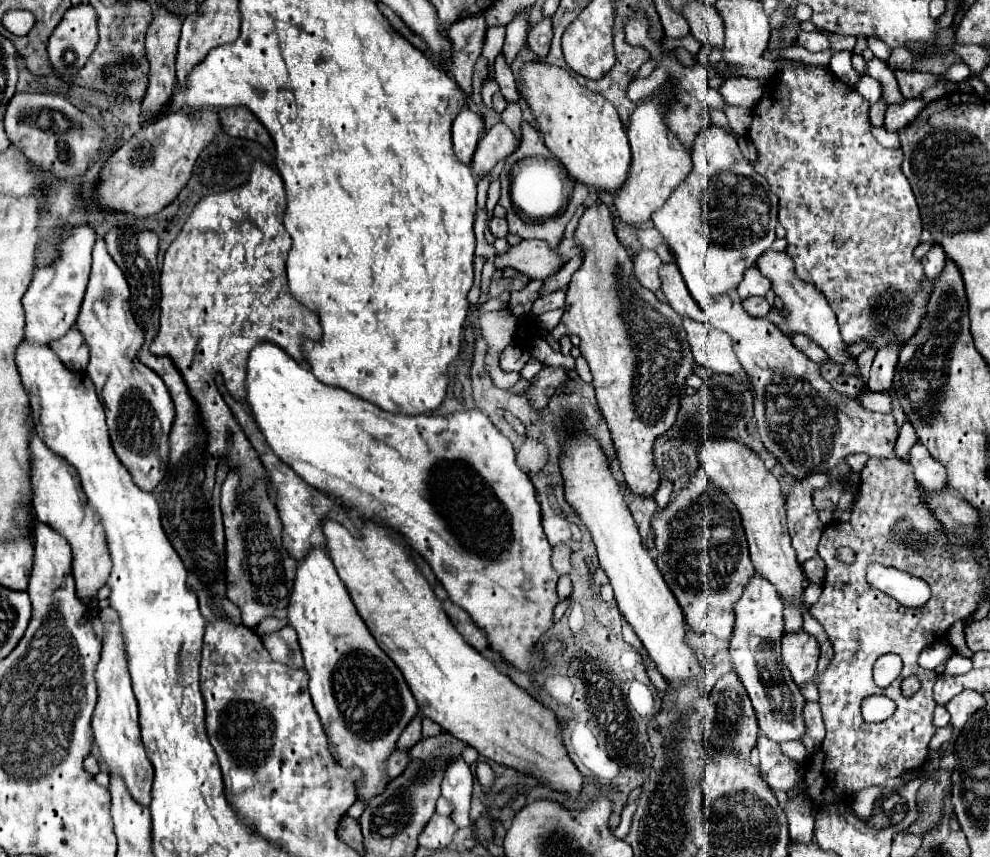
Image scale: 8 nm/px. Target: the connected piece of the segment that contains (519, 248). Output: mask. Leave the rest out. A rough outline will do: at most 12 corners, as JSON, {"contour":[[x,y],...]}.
{"contour":[[529,239],[495,257],[513,267],[545,281],[563,259],[541,239]]}

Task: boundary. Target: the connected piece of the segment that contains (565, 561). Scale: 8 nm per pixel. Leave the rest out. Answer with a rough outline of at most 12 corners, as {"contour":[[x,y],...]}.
{"contour":[[567,545],[553,547],[553,567],[559,575],[571,571]]}

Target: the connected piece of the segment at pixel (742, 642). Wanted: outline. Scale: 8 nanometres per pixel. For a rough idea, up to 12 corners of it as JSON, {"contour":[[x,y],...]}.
{"contour":[[753,575],[735,603],[731,661],[759,729],[805,735],[781,663],[783,599]]}

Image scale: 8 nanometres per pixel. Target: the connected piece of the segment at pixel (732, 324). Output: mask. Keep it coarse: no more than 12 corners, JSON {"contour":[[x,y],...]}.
{"contour":[[675,263],[679,315],[733,339],[761,441],[793,479],[851,453],[895,457],[893,415],[833,391],[741,299],[707,315]]}

